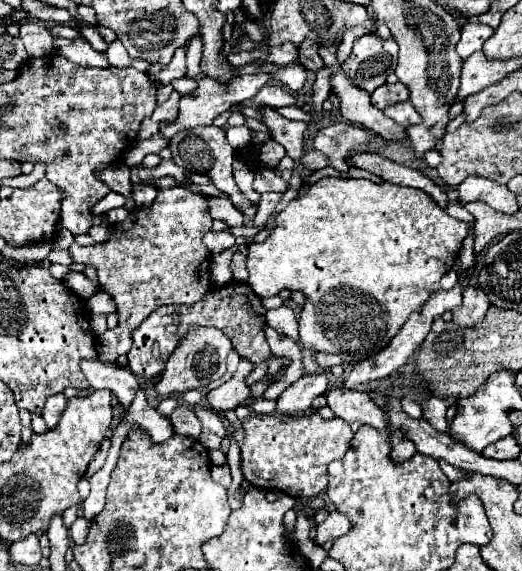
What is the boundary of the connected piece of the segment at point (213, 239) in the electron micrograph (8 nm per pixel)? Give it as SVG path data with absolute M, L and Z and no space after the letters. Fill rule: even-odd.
M210 230L206 236L204 236L204 244L208 246L210 252L222 252L222 250L228 250L230 246L234 246L234 240L236 236L230 234L228 230L222 230L222 232L214 232Z

